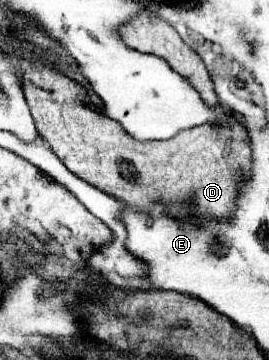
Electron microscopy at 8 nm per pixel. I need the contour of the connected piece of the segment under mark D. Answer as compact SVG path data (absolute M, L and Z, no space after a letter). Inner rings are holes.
M28 60L28 68L22 76L22 88L38 134L72 174L86 180L94 188L100 188L102 192L134 208L154 208L160 204L168 210L172 218L180 218L180 212L186 210L190 204L194 204L198 214L206 214L212 218L226 218L236 210L238 186L244 176L248 176L248 168L252 164L250 134L240 120L228 116L226 124L202 124L192 130L184 130L168 140L138 142L128 136L128 132L124 132L120 124L108 120L108 116L100 116L100 110L92 108L86 102L88 94L82 84L60 74L44 62Z

